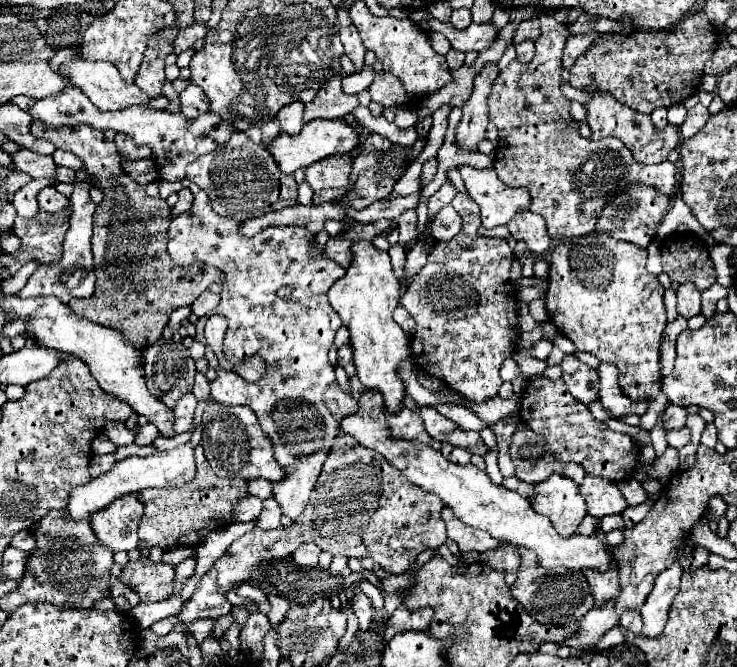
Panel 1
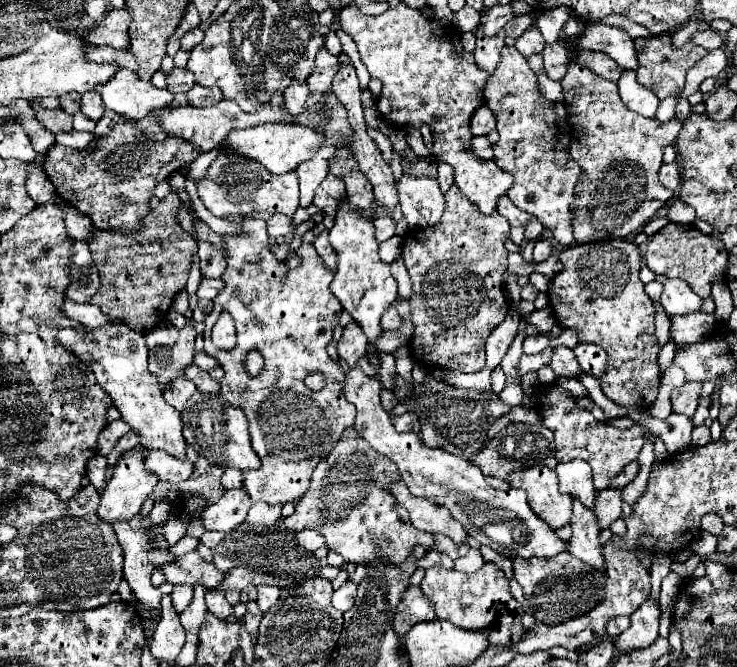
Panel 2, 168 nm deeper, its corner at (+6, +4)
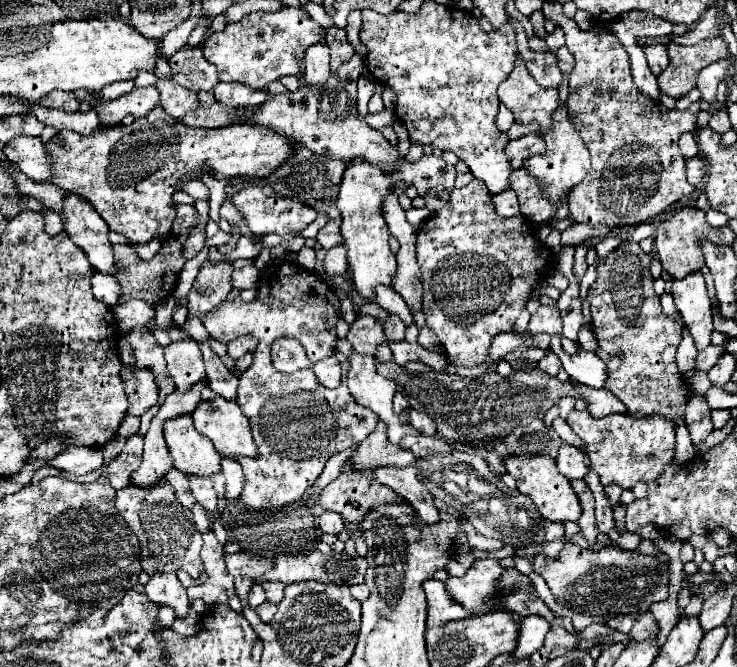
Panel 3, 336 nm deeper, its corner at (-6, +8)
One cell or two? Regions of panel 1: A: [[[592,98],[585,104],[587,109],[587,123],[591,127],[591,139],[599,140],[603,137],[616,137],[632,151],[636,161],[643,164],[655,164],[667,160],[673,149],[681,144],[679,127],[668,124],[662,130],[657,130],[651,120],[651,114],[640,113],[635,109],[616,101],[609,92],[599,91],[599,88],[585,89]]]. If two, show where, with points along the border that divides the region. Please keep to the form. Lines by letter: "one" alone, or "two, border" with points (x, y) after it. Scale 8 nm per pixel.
A: one

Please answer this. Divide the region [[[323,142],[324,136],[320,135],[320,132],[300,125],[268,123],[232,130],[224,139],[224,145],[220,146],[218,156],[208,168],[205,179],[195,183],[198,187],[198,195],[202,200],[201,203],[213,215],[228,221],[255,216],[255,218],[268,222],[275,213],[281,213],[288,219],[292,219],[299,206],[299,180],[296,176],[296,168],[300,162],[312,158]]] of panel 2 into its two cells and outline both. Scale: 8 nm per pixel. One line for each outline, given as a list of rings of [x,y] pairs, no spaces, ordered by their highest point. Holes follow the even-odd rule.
[[[268,123],[230,131],[220,149],[226,153],[248,157],[248,159],[263,165],[270,173],[280,175],[288,173],[288,171],[295,171],[300,162],[312,158],[323,142],[324,136],[320,135],[320,132],[312,131],[306,127]]]
[[[219,149],[218,156],[208,168],[205,179],[195,184],[201,203],[216,217],[237,221],[255,216],[268,222],[275,213],[281,213],[288,219],[294,218],[299,206],[299,180],[296,175],[296,170],[280,175],[272,174],[257,161]]]

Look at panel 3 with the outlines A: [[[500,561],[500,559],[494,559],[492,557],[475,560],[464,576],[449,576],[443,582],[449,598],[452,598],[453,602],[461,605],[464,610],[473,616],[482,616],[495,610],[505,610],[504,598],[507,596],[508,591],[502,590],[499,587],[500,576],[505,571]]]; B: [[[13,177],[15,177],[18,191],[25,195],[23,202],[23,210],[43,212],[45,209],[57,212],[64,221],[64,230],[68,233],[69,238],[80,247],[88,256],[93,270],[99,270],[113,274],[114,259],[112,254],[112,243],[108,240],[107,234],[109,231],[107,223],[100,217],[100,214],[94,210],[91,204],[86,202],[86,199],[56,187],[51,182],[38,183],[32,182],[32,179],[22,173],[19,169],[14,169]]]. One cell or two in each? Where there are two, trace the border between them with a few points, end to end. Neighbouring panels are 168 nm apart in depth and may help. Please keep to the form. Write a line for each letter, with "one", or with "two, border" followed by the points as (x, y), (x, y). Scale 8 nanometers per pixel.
A: one
B: one

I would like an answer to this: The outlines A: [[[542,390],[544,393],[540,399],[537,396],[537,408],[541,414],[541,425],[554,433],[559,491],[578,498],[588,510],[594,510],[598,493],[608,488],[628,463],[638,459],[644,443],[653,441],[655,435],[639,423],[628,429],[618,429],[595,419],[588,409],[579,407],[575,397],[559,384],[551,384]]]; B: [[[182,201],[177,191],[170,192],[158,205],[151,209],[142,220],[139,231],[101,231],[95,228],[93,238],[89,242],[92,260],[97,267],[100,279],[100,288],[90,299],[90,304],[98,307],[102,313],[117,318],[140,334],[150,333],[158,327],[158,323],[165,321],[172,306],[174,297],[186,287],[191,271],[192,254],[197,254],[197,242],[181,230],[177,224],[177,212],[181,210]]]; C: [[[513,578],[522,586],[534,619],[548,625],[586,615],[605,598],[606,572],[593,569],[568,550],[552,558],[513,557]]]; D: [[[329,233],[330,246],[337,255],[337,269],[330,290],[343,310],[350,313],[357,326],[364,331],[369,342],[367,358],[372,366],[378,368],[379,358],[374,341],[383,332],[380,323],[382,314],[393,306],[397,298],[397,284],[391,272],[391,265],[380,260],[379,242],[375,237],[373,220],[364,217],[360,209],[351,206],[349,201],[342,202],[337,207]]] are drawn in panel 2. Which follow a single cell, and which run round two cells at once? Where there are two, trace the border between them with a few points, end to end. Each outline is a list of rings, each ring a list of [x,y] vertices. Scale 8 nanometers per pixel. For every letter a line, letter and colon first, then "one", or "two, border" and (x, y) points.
A: two, border (557, 463), (581, 458), (590, 467), (593, 487), (598, 492)
B: one
C: one
D: one

